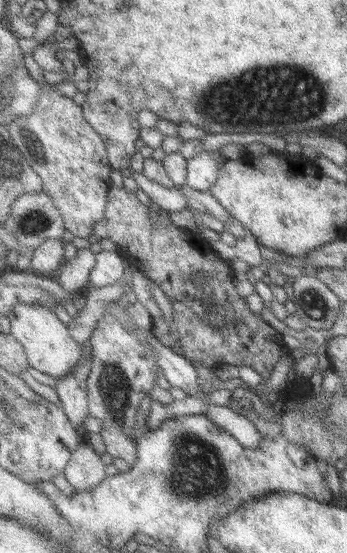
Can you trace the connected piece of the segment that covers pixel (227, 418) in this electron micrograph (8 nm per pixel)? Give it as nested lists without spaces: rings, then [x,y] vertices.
[[[209,404],[205,407],[204,415],[215,426],[233,436],[245,448],[253,448],[261,440],[257,427],[249,419],[238,415],[229,406]]]

